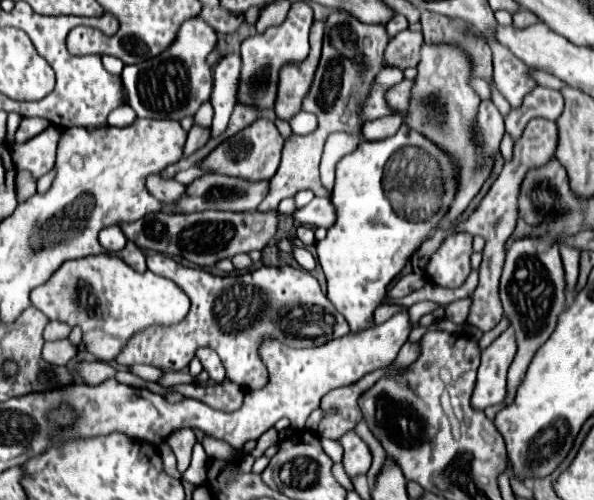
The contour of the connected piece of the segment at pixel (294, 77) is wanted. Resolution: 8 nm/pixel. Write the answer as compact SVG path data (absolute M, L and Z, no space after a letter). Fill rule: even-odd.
M314 20L310 28L310 52L302 64L286 64L282 68L282 76L278 76L278 100L274 102L276 116L282 120L290 120L296 112L300 112L302 100L310 90L322 48L324 22Z

